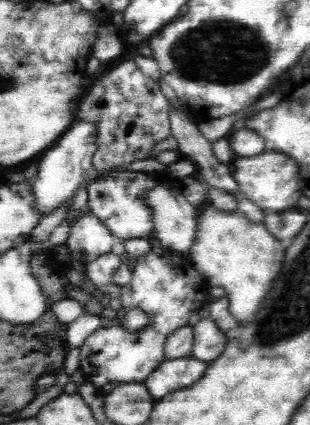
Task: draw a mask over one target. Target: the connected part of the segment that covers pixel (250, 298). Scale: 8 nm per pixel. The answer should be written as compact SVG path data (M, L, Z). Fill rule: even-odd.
M206 202L198 208L196 241L188 259L210 288L224 288L231 316L238 323L250 323L280 275L285 251L264 223L254 223L237 210L218 211Z

